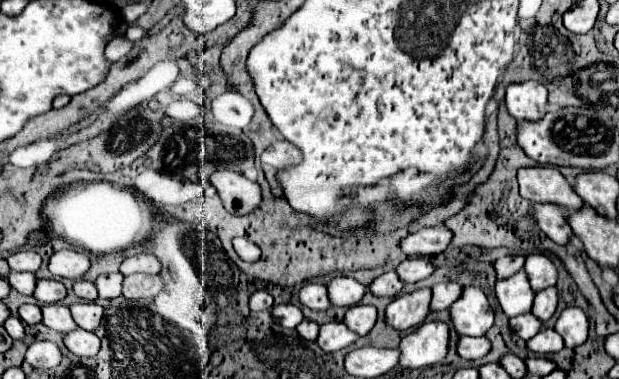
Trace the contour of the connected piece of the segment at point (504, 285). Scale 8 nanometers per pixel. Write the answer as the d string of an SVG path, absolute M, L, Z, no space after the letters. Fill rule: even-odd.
M518 271L508 279L496 281L496 297L508 317L530 313L534 303L534 291L530 289L530 281L524 271Z

